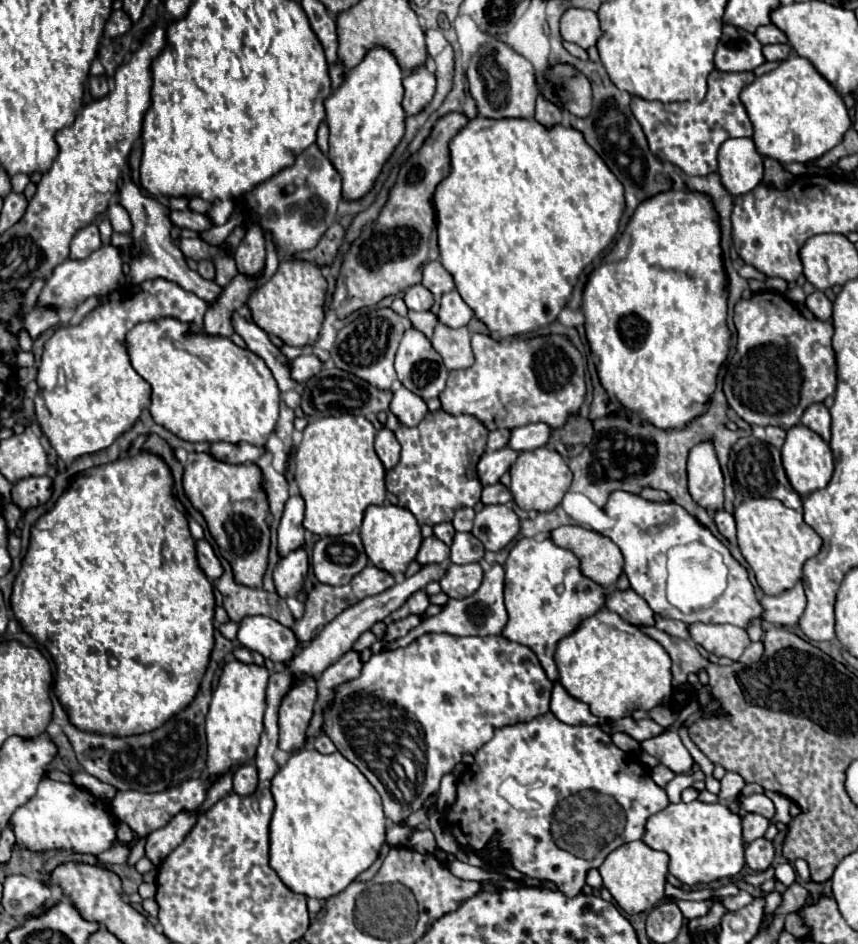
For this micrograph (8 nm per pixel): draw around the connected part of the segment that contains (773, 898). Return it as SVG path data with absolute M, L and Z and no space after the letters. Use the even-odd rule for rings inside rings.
M775 890L768 893L765 896L765 907L764 907L764 914L772 913L782 901L782 894L776 892Z

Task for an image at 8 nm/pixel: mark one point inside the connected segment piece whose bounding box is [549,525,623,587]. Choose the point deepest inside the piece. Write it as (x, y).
(600, 558)

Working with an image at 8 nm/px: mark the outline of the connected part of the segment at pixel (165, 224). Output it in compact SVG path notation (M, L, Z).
M129 175L123 177L123 185L121 185L121 205L127 209L127 213L131 215L133 221L133 231L131 231L131 273L127 277L127 283L141 283L145 279L155 279L155 277L163 277L169 281L175 281L177 285L181 285L183 289L195 293L197 297L201 297L207 305L217 303L219 295L221 295L221 287L215 281L207 281L203 279L197 271L191 271L183 259L183 253L179 251L179 247L173 243L171 239L171 221L167 217L169 209L163 207L159 201L143 195L139 191L137 185L133 185L133 181L129 179Z

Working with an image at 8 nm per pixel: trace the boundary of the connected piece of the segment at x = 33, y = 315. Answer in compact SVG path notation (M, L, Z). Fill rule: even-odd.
M31 309L25 315L25 331L35 341L43 331L57 325L57 321L59 321L59 315L49 315L49 311L33 311Z

